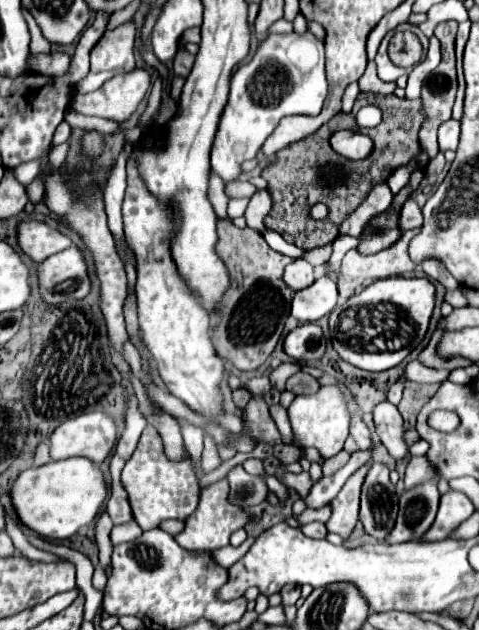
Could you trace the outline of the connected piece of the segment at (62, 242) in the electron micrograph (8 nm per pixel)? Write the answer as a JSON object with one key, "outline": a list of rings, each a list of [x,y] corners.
{"outline":[[[23,221],[19,225],[19,245],[33,261],[41,263],[47,257],[71,247],[73,241],[65,233],[49,227],[47,223]]]}

